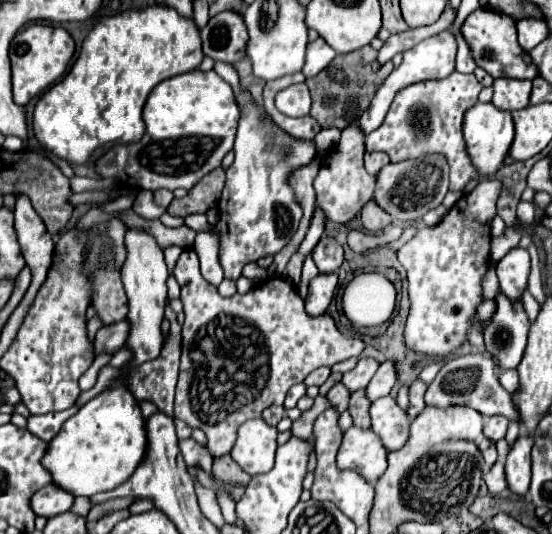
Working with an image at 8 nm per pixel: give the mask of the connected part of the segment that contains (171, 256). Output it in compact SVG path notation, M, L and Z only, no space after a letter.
M169 246L169 248L165 248L165 262L167 262L167 268L169 268L169 274L171 274L171 276L173 276L173 268L175 268L177 258L179 258L181 252L183 252L183 248L179 248L179 246Z

